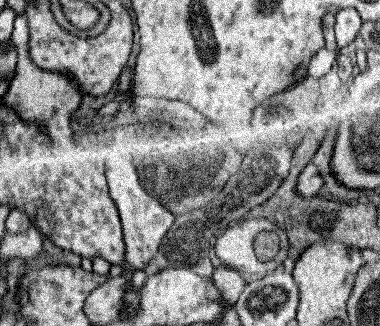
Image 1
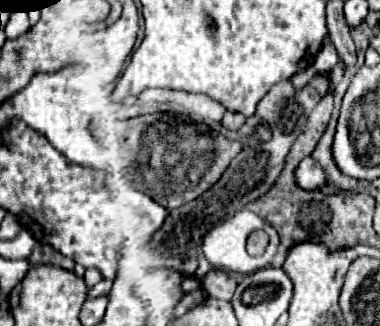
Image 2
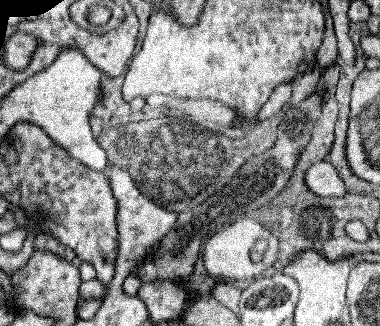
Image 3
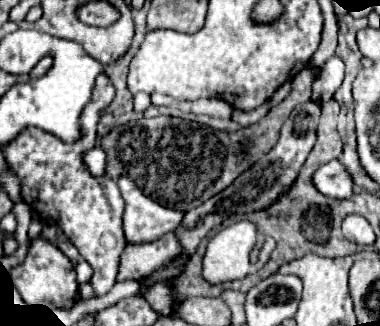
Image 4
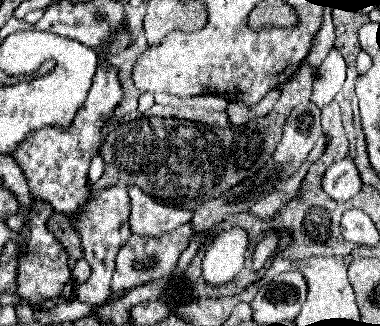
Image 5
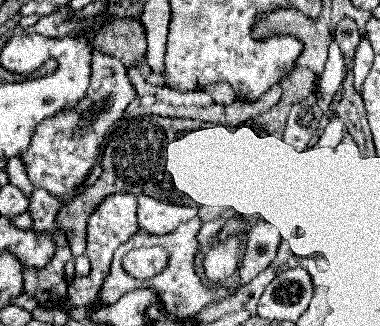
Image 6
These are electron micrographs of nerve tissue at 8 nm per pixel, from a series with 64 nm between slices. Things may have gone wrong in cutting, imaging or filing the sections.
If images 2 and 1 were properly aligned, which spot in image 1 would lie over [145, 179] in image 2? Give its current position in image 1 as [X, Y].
[157, 183]

